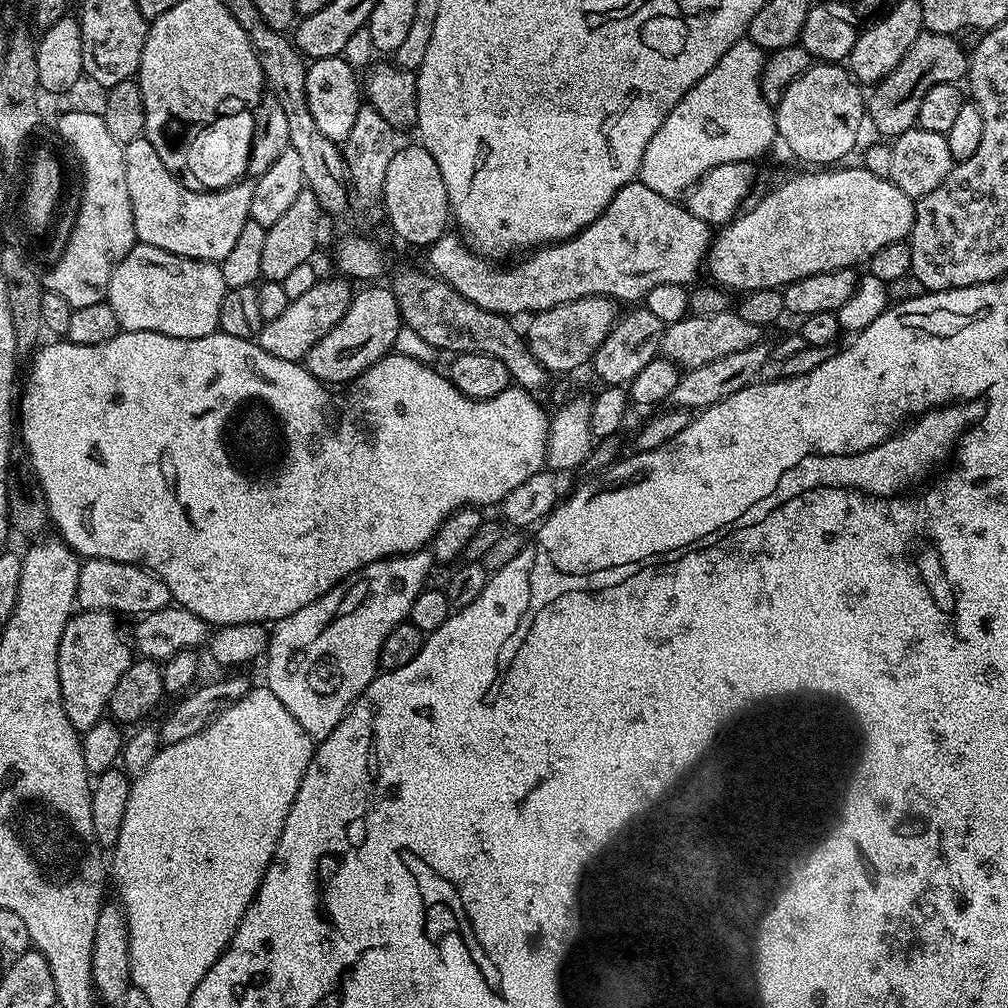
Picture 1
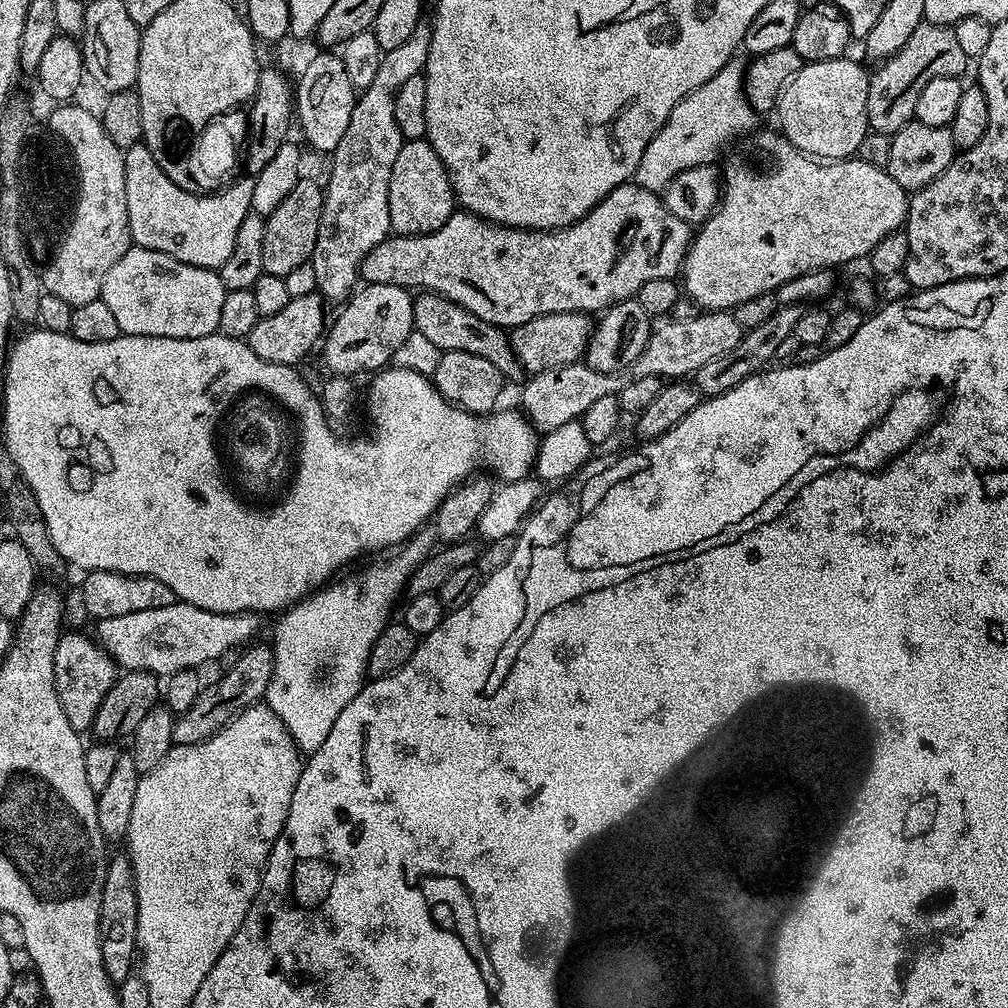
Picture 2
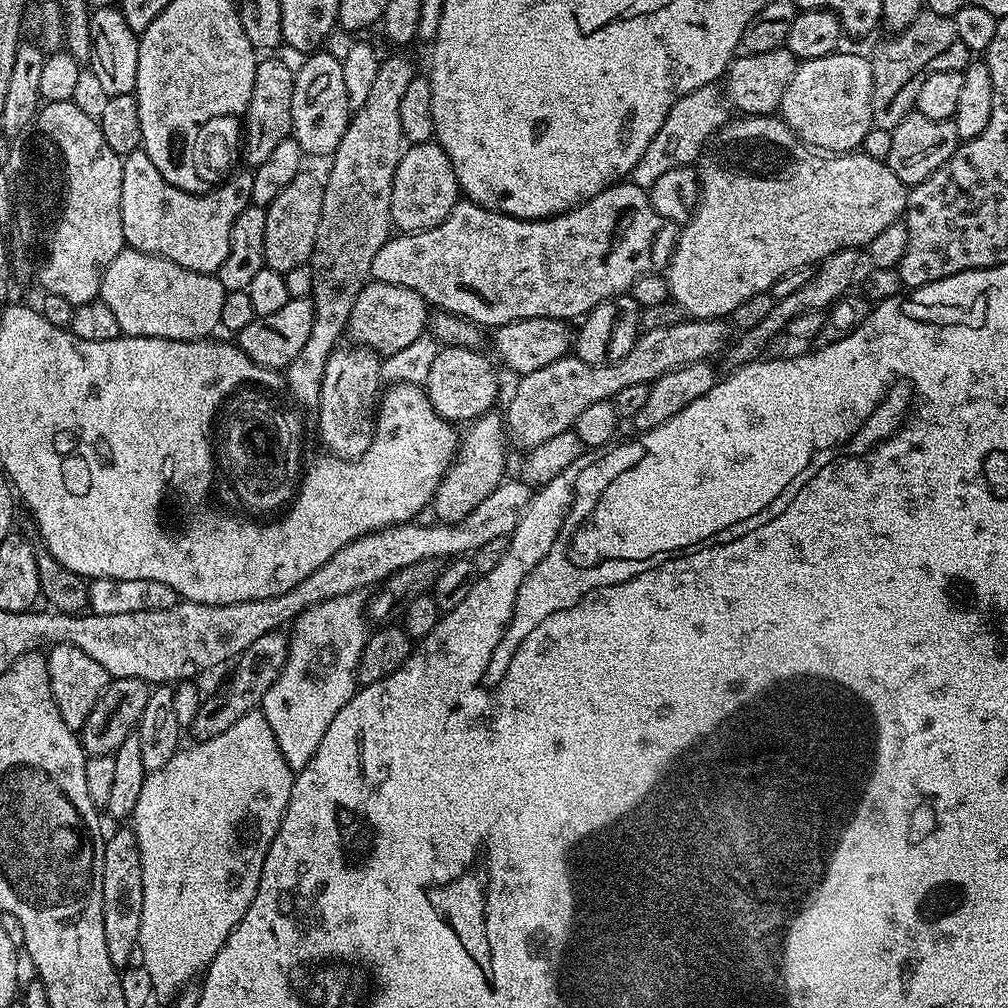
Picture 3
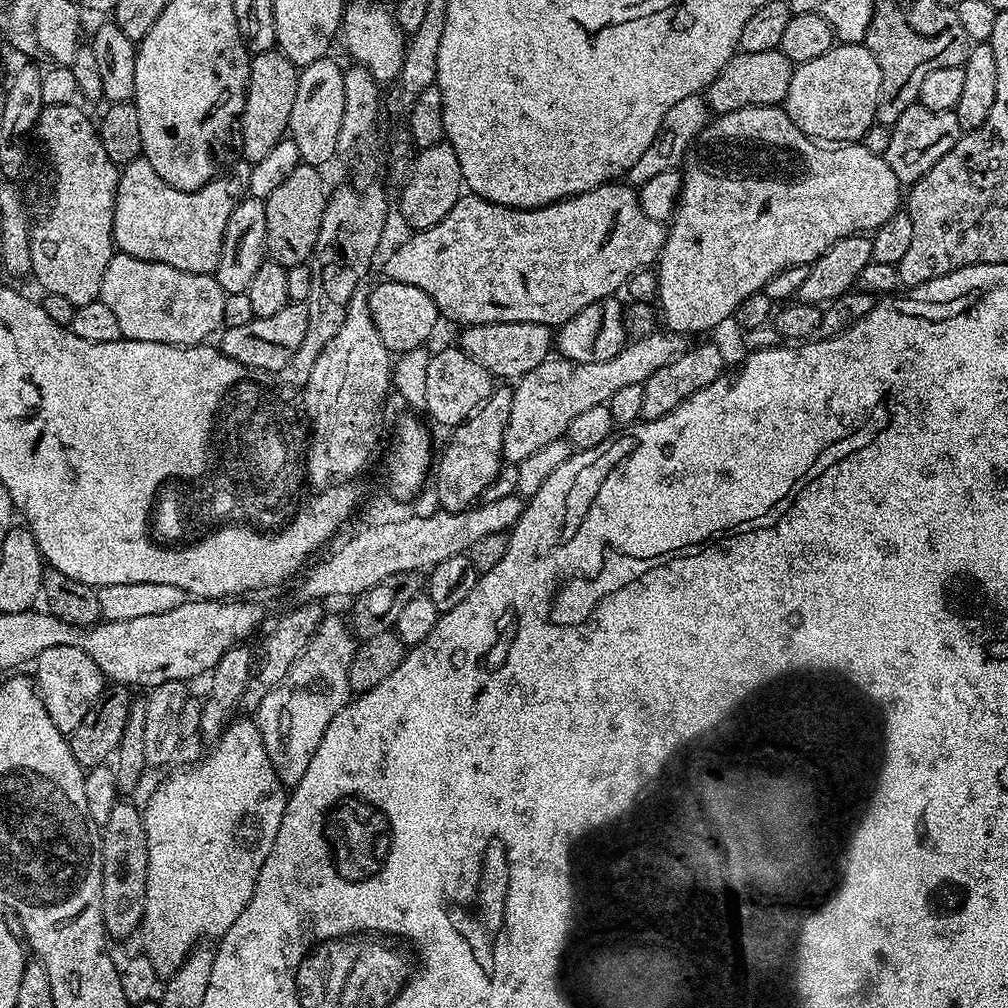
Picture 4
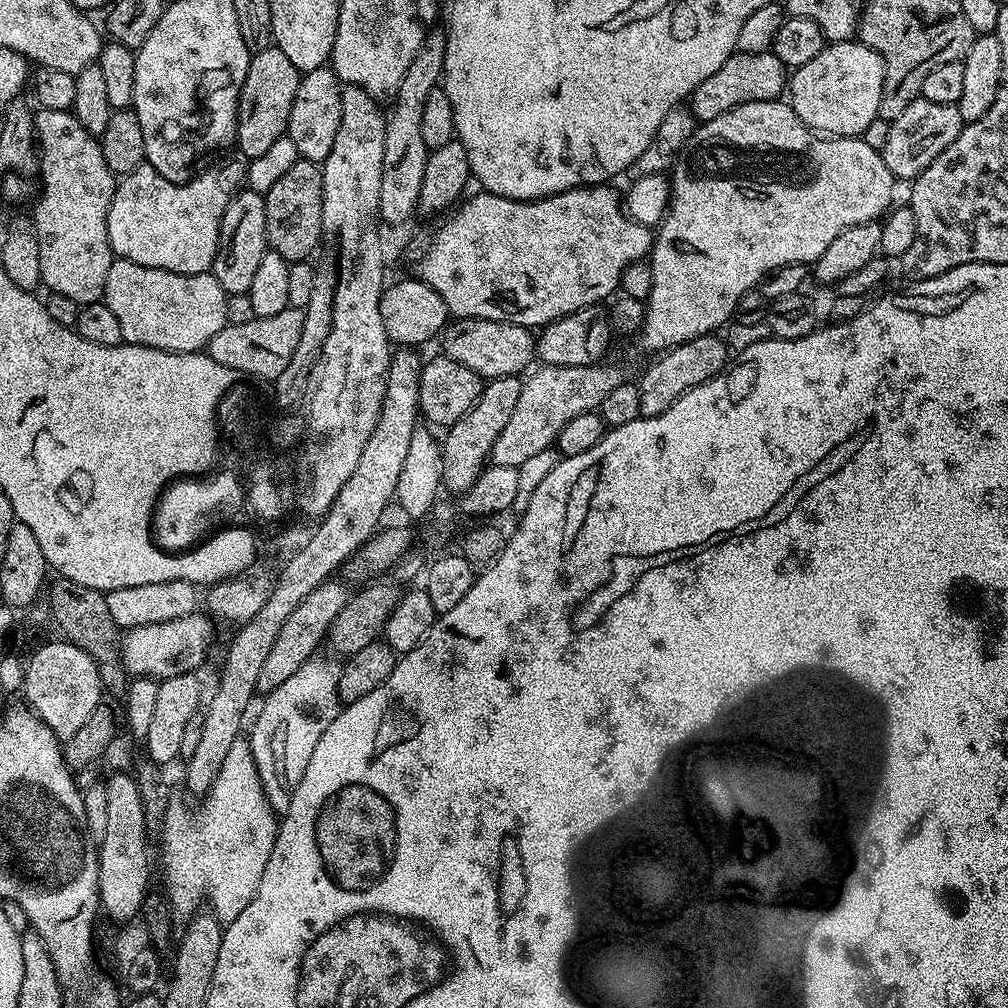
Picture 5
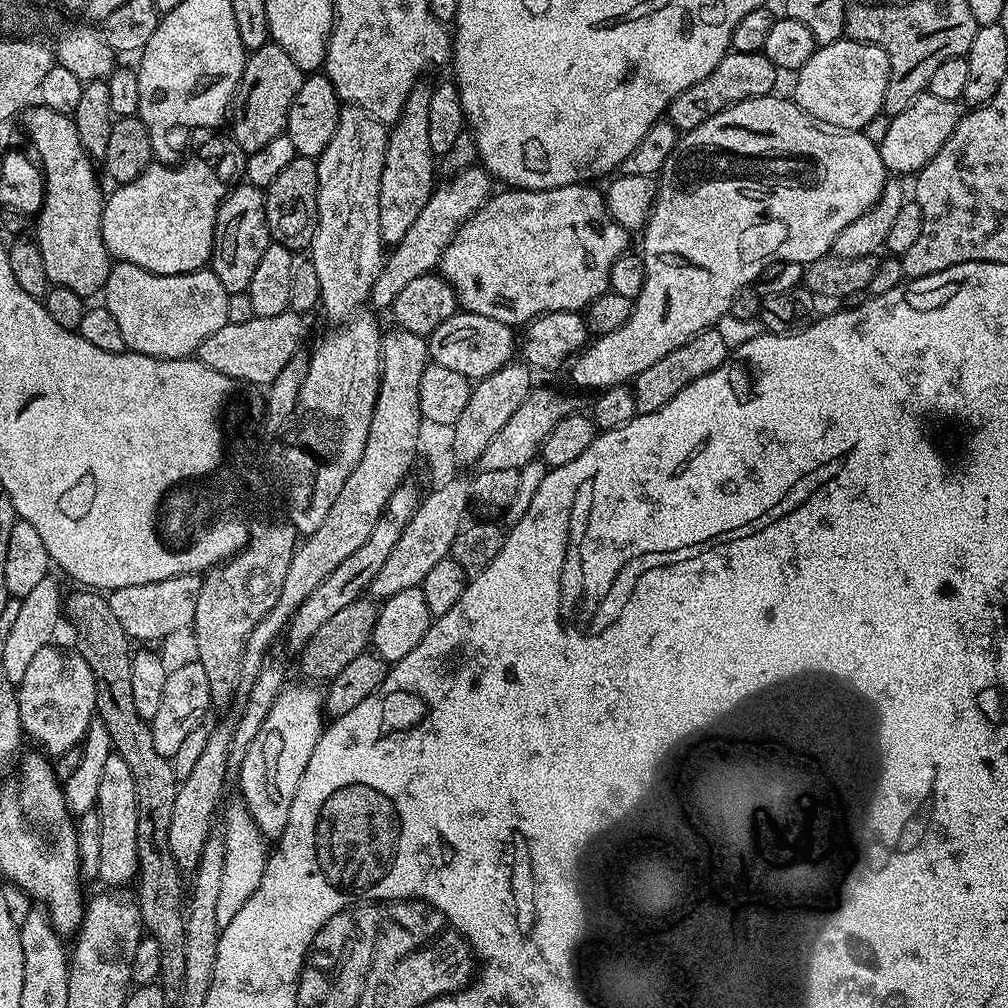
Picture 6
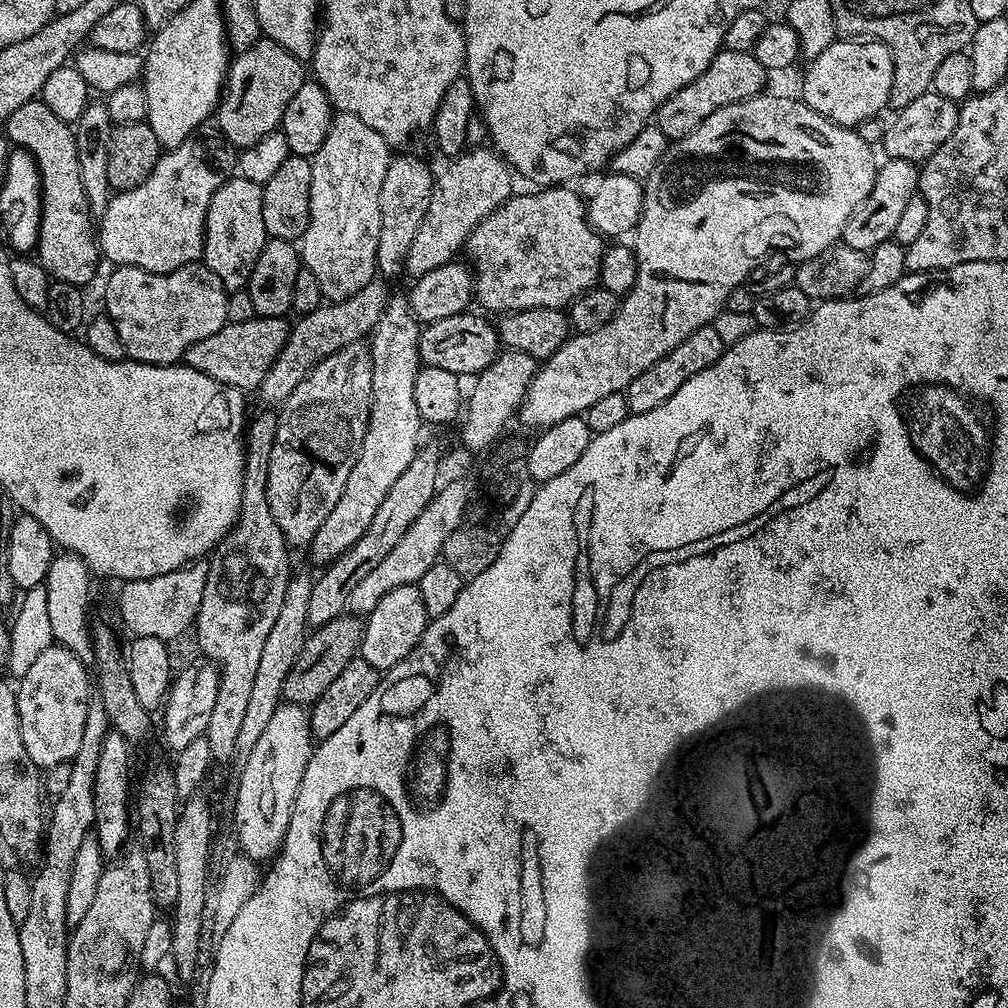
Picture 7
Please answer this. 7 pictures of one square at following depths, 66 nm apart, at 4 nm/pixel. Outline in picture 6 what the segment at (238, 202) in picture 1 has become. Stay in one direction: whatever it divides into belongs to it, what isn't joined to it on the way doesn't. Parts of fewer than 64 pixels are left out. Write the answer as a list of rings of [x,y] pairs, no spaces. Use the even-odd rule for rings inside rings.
[[[212,134],[209,140],[204,140],[200,144],[200,149],[193,154],[192,157],[185,159],[183,162],[173,166],[171,164],[161,164],[153,162],[149,164],[146,170],[142,170],[142,174],[138,174],[138,178],[134,178],[134,182],[126,182],[119,186],[113,187],[113,192],[107,193],[104,201],[104,213],[102,214],[102,238],[104,245],[108,251],[109,257],[113,261],[133,264],[147,272],[153,272],[159,276],[173,276],[174,274],[186,274],[187,272],[197,272],[198,269],[205,267],[211,261],[212,247],[214,246],[214,226],[218,218],[218,210],[225,196],[232,191],[234,185],[244,176],[244,167],[248,161],[249,153],[242,150],[242,146],[238,146],[238,142],[234,142],[231,135],[216,136],[220,134]]]

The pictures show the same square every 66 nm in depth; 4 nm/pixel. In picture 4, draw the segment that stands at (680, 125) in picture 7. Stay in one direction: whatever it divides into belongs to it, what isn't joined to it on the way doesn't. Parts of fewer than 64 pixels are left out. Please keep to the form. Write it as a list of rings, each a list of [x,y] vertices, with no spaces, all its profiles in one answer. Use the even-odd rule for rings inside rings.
[[[779,48],[774,50],[758,50],[758,54],[737,51],[735,56],[722,66],[722,74],[710,82],[706,89],[706,103],[713,113],[723,114],[737,112],[743,108],[754,106],[770,106],[775,108],[783,105],[786,94],[790,90],[790,78],[794,71],[794,65],[786,54],[782,54]]]

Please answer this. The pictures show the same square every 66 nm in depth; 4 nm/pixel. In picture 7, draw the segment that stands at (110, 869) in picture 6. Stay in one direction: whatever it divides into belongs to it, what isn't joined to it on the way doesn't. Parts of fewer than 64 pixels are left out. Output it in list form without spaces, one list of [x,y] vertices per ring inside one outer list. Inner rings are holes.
[[[109,730],[106,738],[102,738],[102,750],[98,754],[98,767],[94,773],[94,834],[100,849],[108,858],[115,858],[125,851],[128,828],[130,832],[130,801],[134,796],[134,780],[132,784],[132,756],[128,748],[129,740]]]

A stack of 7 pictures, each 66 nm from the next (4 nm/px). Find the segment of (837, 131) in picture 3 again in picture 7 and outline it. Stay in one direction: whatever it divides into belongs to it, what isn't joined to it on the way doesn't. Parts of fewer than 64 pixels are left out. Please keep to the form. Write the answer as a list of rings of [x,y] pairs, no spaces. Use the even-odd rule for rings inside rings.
[[[837,38],[807,67],[802,99],[830,122],[855,129],[862,122],[879,117],[880,111],[889,107],[894,82],[894,58],[891,50],[878,40]]]

